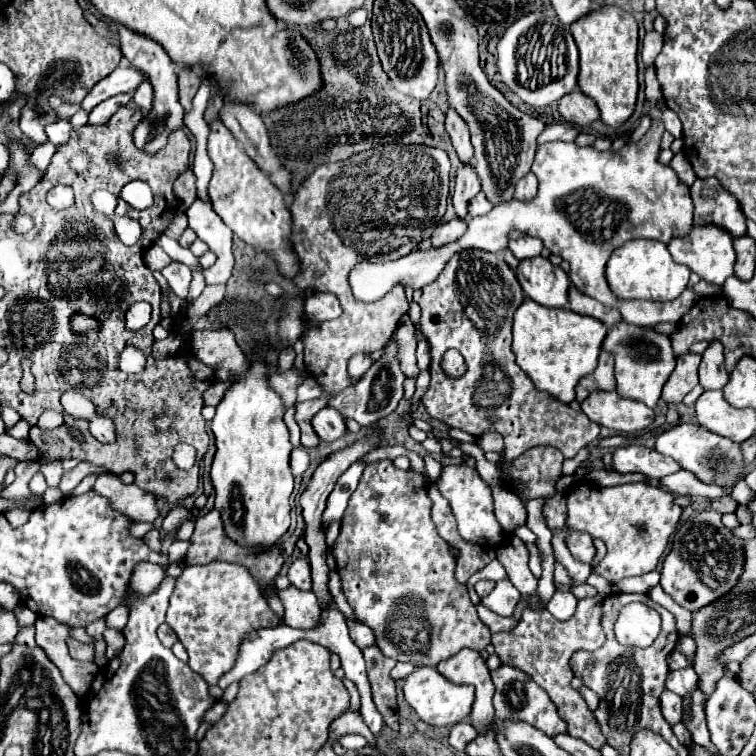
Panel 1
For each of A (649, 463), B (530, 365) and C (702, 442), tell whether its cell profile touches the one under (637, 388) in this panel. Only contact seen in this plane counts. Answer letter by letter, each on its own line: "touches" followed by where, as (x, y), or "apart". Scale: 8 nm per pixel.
A: apart
B: touches (603, 339)
C: apart

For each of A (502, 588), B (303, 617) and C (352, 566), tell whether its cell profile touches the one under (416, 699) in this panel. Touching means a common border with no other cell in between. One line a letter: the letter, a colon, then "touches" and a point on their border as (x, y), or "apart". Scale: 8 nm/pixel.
A: apart
B: apart
C: touches (426, 665)

